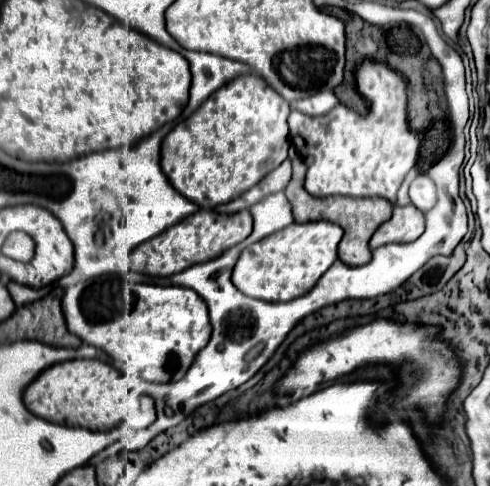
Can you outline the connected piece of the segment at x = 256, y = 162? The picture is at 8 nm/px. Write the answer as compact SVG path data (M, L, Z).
M241 75L215 91L161 145L161 169L173 187L201 209L229 203L255 187L289 153L289 105L259 75Z

